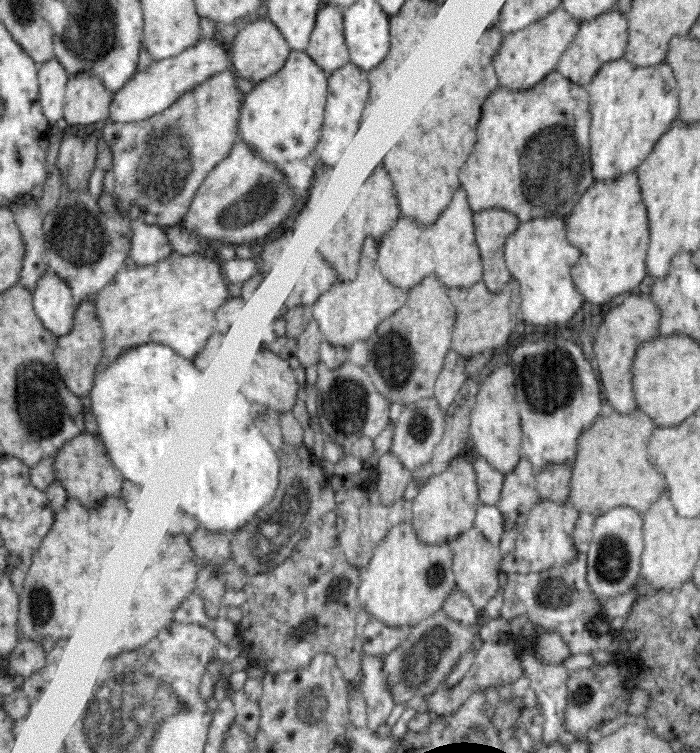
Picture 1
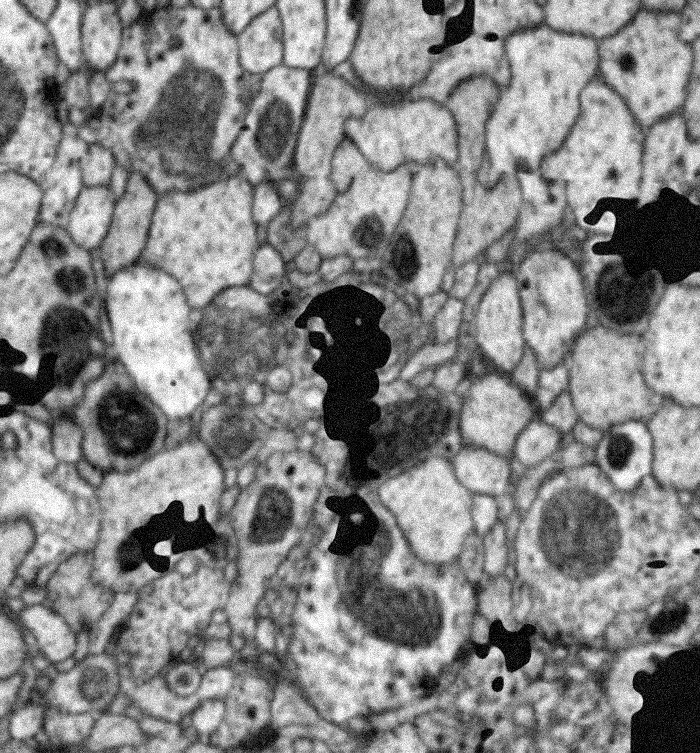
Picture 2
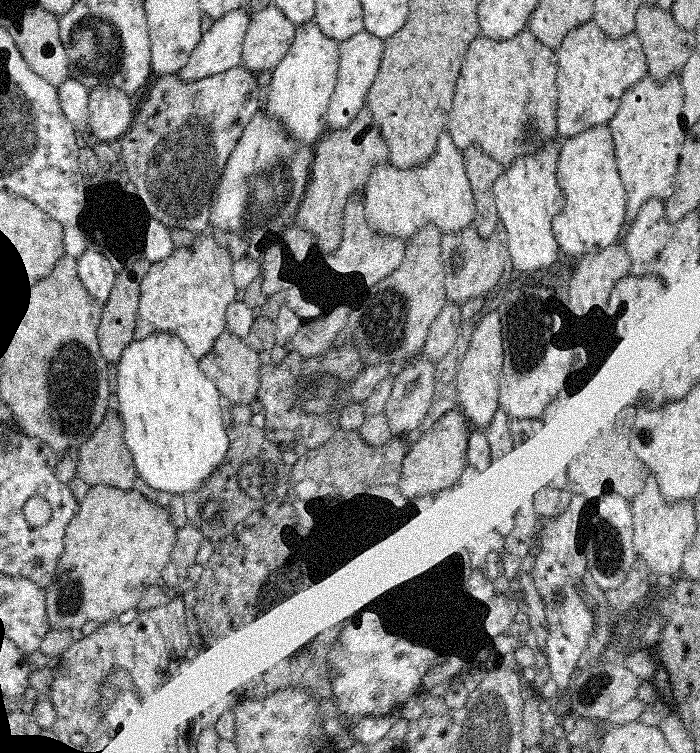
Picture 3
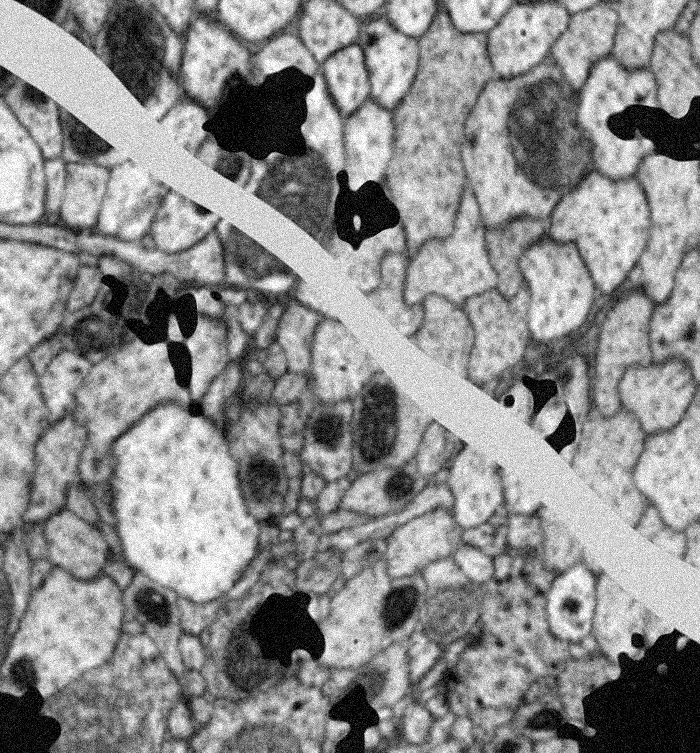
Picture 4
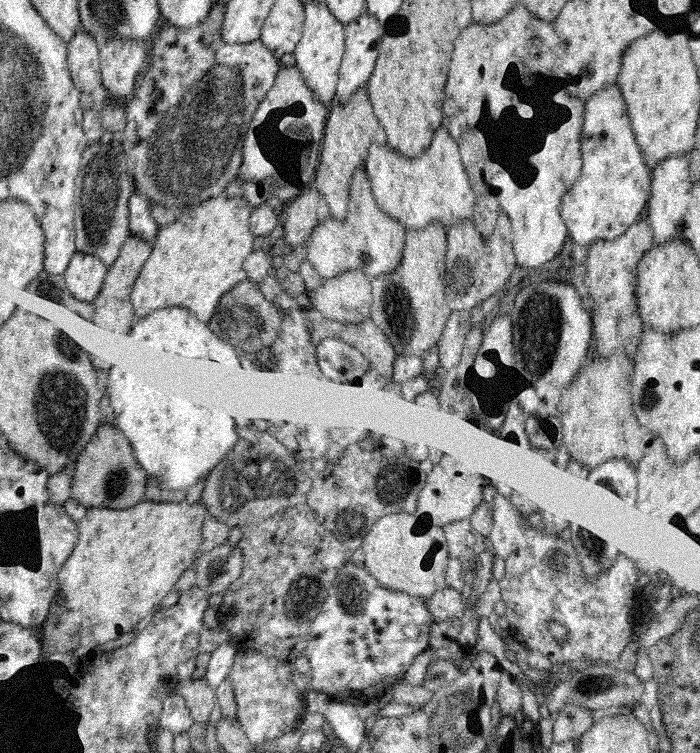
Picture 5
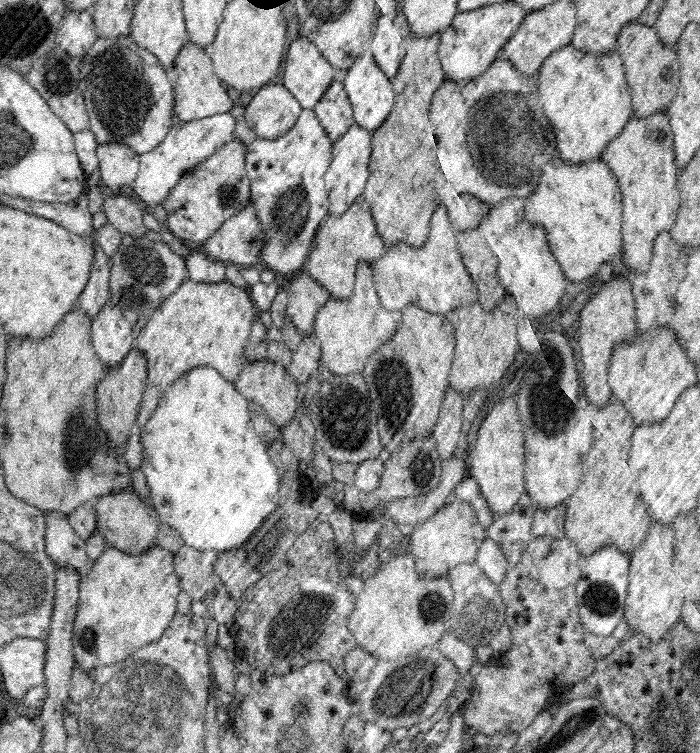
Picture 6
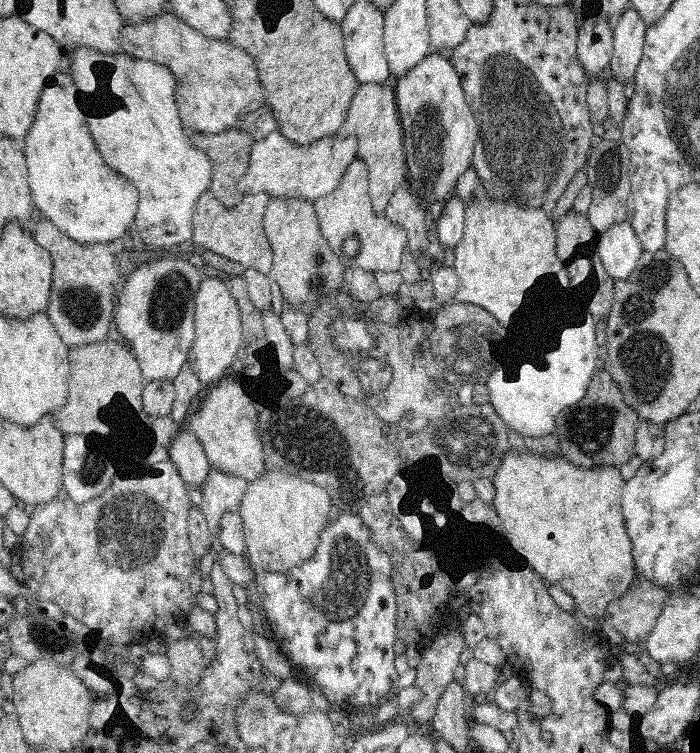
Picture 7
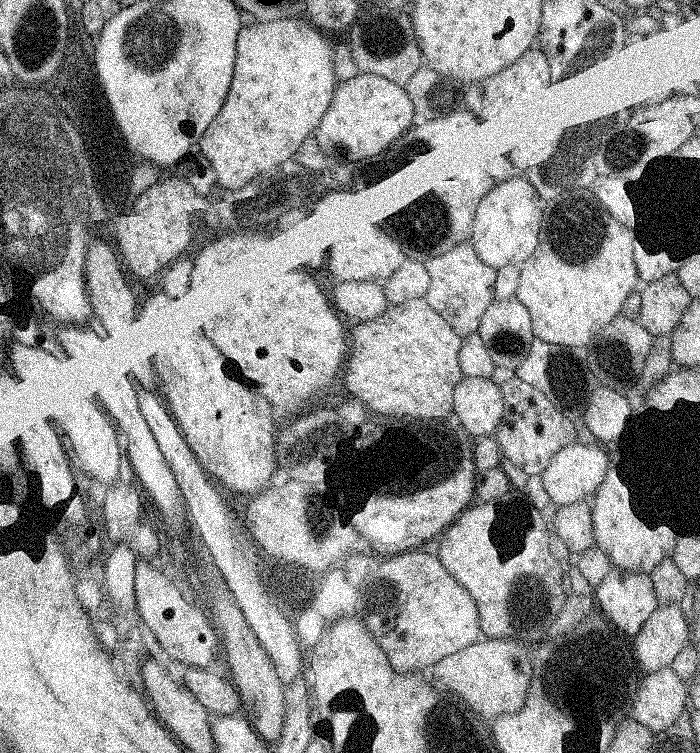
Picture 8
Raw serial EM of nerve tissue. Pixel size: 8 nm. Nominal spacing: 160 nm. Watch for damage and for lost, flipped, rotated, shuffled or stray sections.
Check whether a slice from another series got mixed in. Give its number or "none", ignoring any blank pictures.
8

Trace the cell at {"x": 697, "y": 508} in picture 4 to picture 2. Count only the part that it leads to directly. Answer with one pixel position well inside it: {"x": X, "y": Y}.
{"x": 695, "y": 354}

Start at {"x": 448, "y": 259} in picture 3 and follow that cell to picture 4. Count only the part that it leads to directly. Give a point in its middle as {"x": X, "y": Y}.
{"x": 502, "y": 338}

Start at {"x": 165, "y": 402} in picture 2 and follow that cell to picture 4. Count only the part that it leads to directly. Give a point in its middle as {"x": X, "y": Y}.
{"x": 184, "y": 529}

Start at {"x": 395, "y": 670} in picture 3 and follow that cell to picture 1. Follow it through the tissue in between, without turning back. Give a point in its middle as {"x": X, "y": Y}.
{"x": 380, "y": 704}

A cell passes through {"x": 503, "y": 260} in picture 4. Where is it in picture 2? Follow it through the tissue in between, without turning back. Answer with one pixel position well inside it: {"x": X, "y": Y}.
{"x": 470, "y": 105}

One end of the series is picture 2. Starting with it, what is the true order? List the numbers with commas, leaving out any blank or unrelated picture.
2, 7, 5, 3, 1, 6, 4

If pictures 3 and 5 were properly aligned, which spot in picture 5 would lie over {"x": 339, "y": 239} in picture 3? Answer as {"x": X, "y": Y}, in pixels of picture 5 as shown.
{"x": 348, "y": 230}

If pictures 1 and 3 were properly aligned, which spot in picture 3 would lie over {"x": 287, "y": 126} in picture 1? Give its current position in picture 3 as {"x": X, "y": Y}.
{"x": 293, "y": 121}

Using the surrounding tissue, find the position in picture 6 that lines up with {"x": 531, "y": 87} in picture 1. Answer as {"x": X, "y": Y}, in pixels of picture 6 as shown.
{"x": 475, "y": 61}

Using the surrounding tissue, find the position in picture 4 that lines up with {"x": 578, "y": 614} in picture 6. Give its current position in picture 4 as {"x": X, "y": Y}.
{"x": 551, "y": 603}

